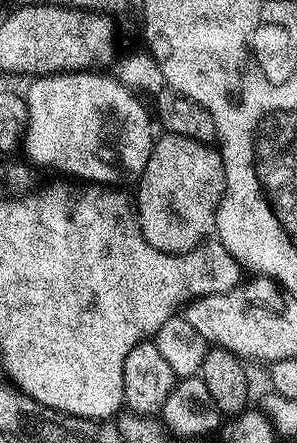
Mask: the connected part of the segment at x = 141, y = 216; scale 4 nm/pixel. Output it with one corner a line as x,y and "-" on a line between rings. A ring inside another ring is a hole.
163,134
152,143
149,162
139,175
139,193
133,196
133,207
137,213
139,229
149,246
162,252
182,254
191,252
215,232
215,215
225,190
225,166
218,147
202,144
193,138

